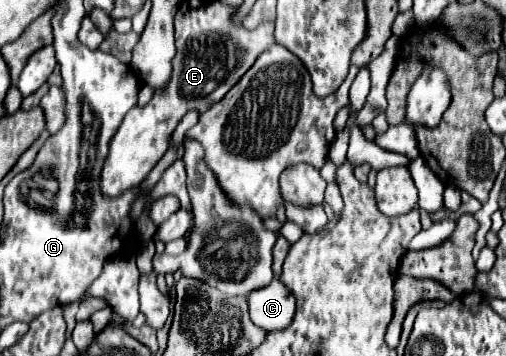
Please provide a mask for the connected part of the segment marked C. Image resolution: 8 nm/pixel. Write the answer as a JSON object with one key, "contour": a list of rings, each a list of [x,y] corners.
{"contour":[[[273,279],[267,287],[249,293],[251,321],[265,331],[281,331],[293,323],[295,297],[279,281]]]}

